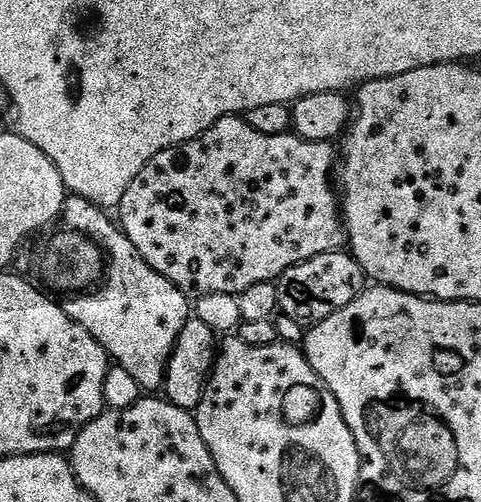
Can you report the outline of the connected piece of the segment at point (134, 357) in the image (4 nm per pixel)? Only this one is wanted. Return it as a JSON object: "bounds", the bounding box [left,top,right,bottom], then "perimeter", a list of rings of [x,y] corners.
{"bounds":[61,196,192,391],"perimeter":[[[67,196],[61,220],[65,228],[76,229],[98,242],[106,260],[100,287],[71,296],[64,305],[66,314],[106,349],[113,364],[133,375],[143,391],[161,390],[166,384],[166,369],[178,336],[192,317],[191,298],[164,279],[160,271],[148,267],[144,255],[132,247],[132,239],[99,205],[83,197]]]}

